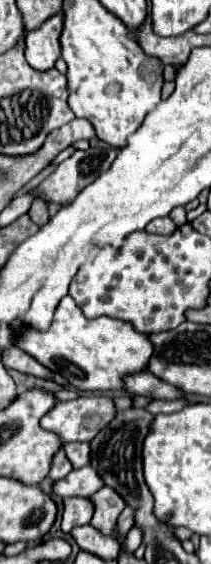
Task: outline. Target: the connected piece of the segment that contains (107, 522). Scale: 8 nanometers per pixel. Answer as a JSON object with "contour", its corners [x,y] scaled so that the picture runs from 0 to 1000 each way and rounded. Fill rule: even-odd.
{"contour":[[[488,863],[479,871],[460,871],[460,878],[441,878],[441,895],[460,899],[460,910],[441,913],[431,931],[488,949],[545,949],[555,959],[592,959],[583,949],[555,949],[555,920],[592,902],[573,878],[526,863]]]}

